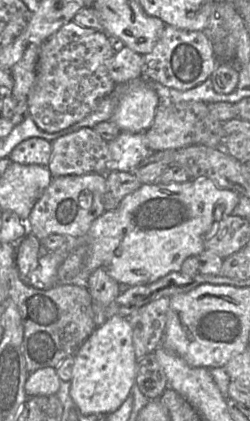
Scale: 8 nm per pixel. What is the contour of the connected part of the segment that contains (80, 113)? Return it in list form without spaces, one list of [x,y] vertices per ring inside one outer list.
[[[72,20],[60,27],[42,44],[35,82],[27,97],[30,116],[42,131],[54,133],[79,122],[93,112],[114,90],[116,83],[110,77],[109,67],[116,52],[108,37],[104,31],[81,26]]]

